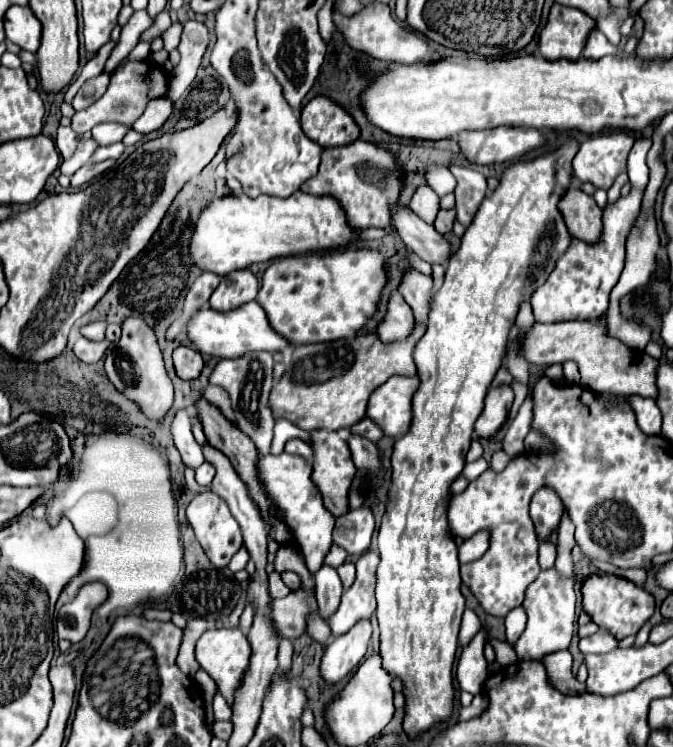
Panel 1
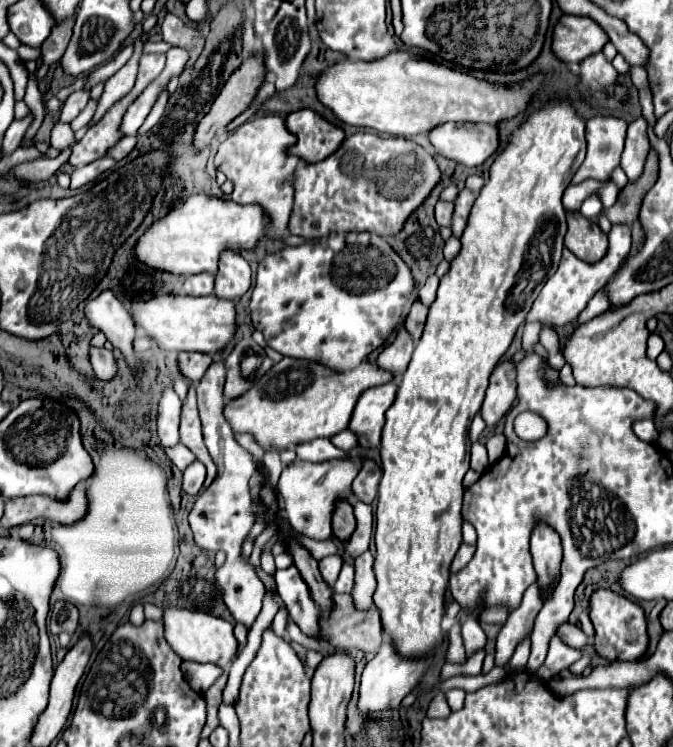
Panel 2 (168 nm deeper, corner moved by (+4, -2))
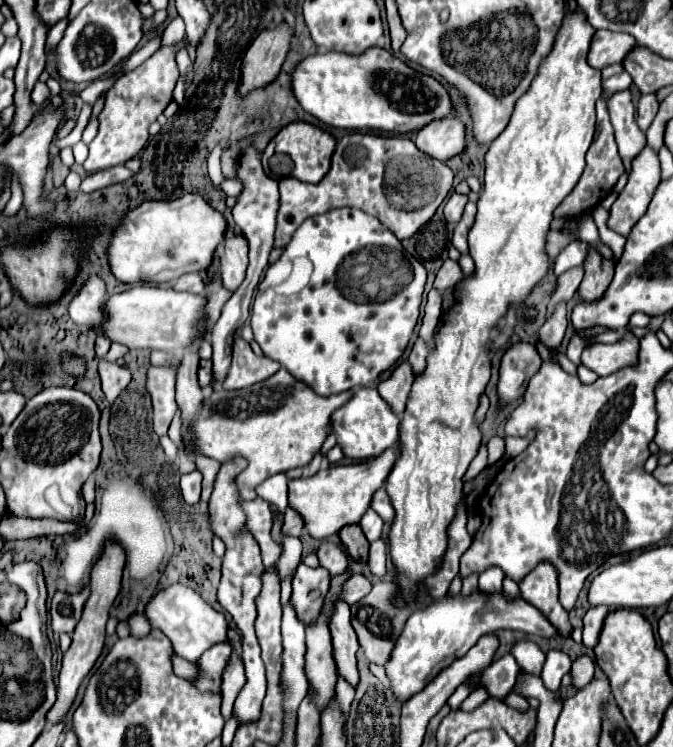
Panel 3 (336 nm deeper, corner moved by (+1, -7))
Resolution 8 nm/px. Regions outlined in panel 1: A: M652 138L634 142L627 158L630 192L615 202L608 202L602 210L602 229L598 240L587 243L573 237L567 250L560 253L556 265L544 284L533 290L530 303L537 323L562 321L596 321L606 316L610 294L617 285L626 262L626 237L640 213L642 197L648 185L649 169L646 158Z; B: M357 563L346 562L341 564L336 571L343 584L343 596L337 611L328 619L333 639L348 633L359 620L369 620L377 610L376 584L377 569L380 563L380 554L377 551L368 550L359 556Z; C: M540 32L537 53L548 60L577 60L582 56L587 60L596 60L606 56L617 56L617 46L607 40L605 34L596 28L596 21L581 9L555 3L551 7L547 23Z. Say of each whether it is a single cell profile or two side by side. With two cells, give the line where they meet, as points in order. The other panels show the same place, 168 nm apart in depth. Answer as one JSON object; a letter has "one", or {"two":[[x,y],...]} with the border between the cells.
{"A":"one","B":{"two":[[355,564],[354,581],[344,590]]},"C":{"two":[[595,28],[587,35],[583,42],[582,55]]}}

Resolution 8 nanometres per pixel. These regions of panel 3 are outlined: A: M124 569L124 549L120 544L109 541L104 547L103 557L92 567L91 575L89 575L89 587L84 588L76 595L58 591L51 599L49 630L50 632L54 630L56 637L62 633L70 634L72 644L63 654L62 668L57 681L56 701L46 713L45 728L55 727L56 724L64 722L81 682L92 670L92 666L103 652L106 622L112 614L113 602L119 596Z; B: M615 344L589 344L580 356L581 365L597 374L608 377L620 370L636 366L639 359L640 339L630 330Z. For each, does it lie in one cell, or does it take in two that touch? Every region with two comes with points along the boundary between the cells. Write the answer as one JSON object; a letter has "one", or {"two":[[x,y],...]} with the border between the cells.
{"A":{"two":[[89,587],[81,616],[75,625],[72,635]]},"B":"one"}

